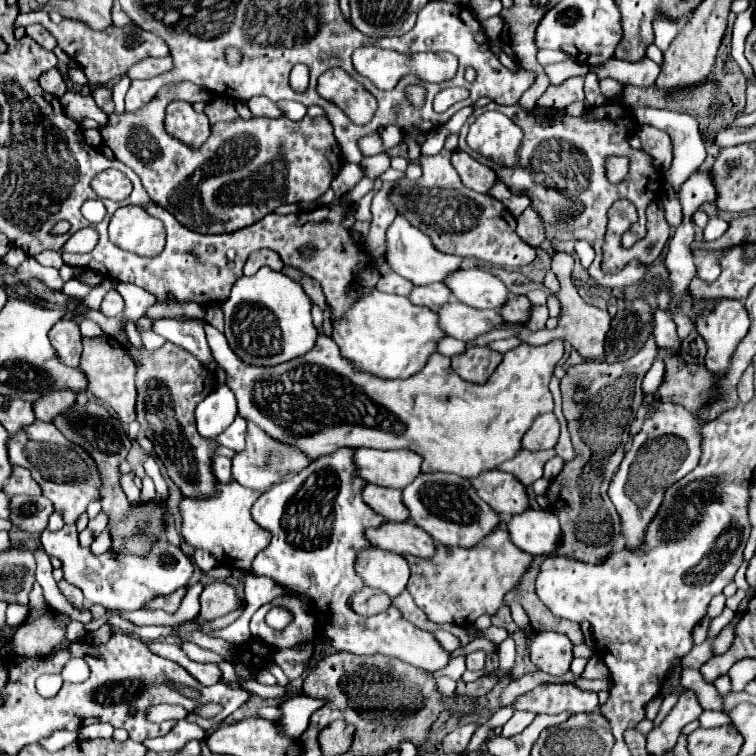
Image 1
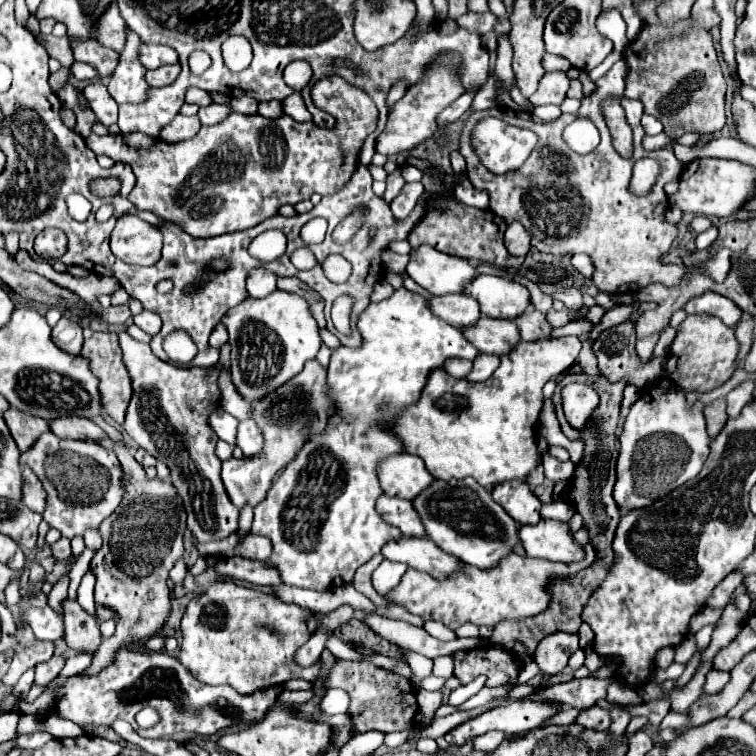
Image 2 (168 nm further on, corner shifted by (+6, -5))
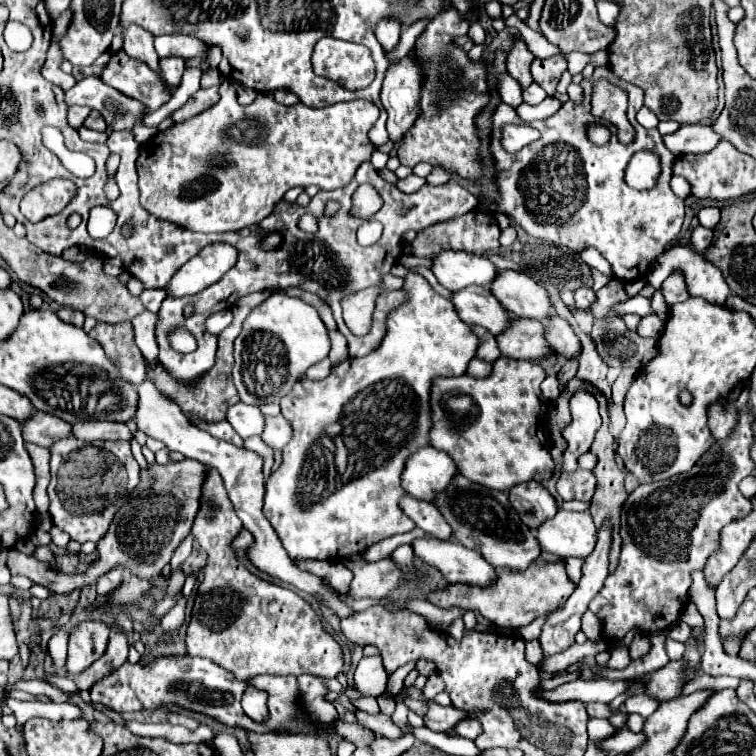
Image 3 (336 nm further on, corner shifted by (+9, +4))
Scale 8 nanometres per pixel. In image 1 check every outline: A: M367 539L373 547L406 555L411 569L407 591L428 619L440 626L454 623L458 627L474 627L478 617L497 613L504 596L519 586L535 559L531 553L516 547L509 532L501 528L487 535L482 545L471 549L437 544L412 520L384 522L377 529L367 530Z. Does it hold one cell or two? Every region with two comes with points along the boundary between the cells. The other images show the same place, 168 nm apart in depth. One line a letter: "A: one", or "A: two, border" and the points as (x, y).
A: two, border (436, 543), (435, 553), (431, 556), (406, 555)

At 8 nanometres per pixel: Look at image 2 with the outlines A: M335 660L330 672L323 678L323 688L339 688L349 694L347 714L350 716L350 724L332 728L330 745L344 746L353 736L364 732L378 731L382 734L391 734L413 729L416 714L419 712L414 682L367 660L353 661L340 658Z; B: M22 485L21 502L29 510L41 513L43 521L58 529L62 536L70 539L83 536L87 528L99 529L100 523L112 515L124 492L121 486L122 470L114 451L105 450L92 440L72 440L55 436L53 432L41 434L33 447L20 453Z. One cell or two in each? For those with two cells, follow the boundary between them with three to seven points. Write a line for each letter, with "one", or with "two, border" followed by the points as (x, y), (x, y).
A: one
B: two, border (21, 467), (27, 466), (45, 491), (46, 501), (41, 512)

